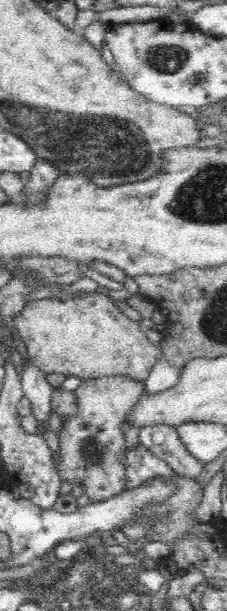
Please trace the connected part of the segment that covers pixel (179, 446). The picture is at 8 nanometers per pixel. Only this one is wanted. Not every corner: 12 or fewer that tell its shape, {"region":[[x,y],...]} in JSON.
{"region":[[150,425],[140,443],[175,473],[199,479],[205,462],[176,427]]}

